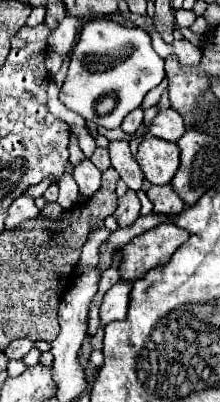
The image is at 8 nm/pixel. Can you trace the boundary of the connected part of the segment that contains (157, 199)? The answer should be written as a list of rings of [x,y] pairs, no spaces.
[[[165,185],[165,187],[151,187],[147,191],[147,197],[153,203],[153,213],[163,213],[163,215],[173,215],[183,211],[185,201],[175,193],[173,185]]]

